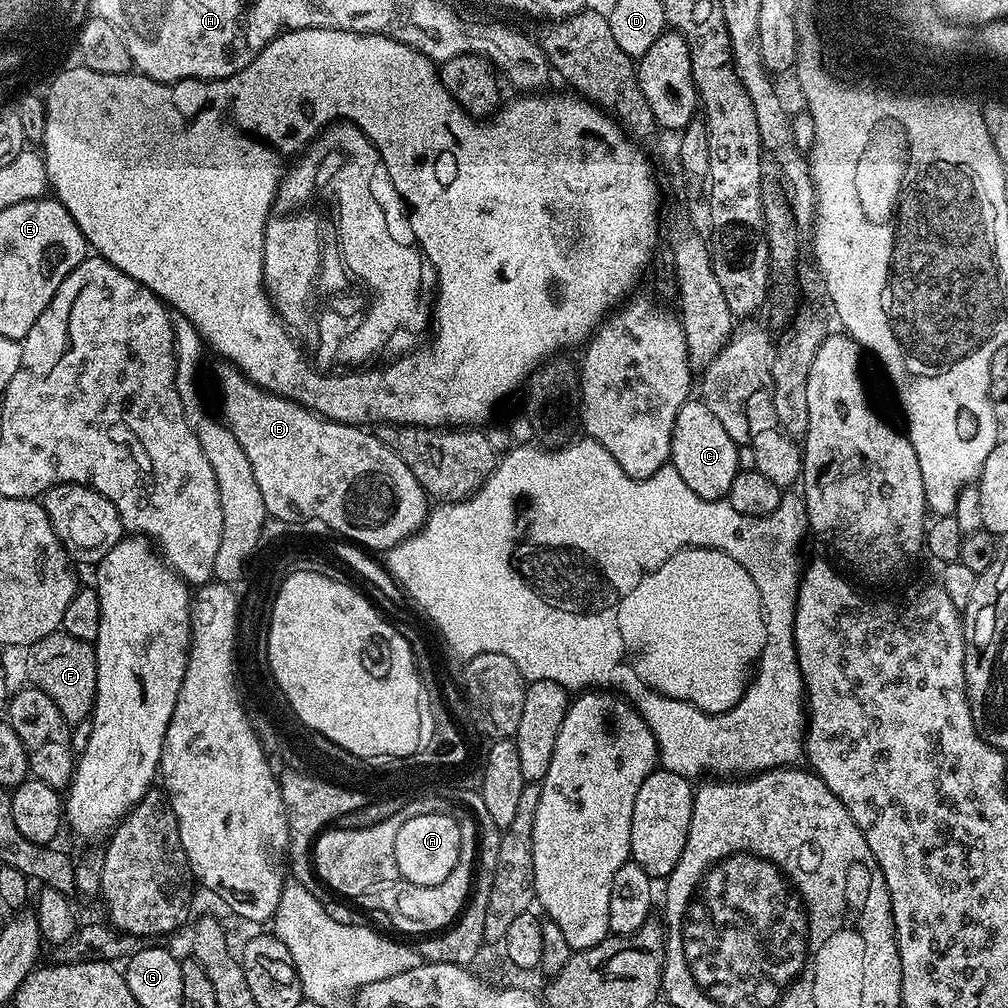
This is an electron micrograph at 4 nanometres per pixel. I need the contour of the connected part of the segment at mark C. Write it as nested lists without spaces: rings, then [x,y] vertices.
[[[690,398],[678,410],[678,418],[672,431],[671,467],[682,474],[682,482],[698,494],[698,498],[707,500],[723,500],[730,490],[730,482],[734,482],[736,473],[740,471],[738,464],[738,445],[726,434],[722,422],[714,418],[714,410],[704,404],[703,399]]]

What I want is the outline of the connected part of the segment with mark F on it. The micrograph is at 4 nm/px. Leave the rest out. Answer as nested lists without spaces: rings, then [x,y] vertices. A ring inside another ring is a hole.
[[[57,630],[31,644],[27,652],[31,687],[41,688],[46,694],[50,694],[54,706],[58,706],[68,725],[75,726],[78,722],[89,719],[96,704],[98,670],[95,647],[89,641],[79,640]]]

